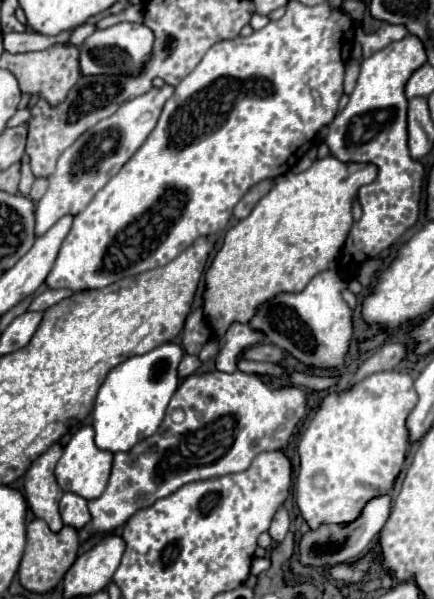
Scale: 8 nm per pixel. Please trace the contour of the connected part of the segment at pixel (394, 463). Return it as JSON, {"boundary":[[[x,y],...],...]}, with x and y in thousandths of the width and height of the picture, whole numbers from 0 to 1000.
{"boundary":[[[922,618],[866,621],[797,651],[756,658],[742,668],[728,694],[714,701],[687,741],[691,788],[682,798],[682,841],[714,881],[728,881],[747,871],[811,871],[820,868],[820,858],[829,858],[848,831],[885,825],[885,818],[899,818],[908,811],[940,751],[935,694],[959,678],[959,668],[963,661],[949,628]]]}

